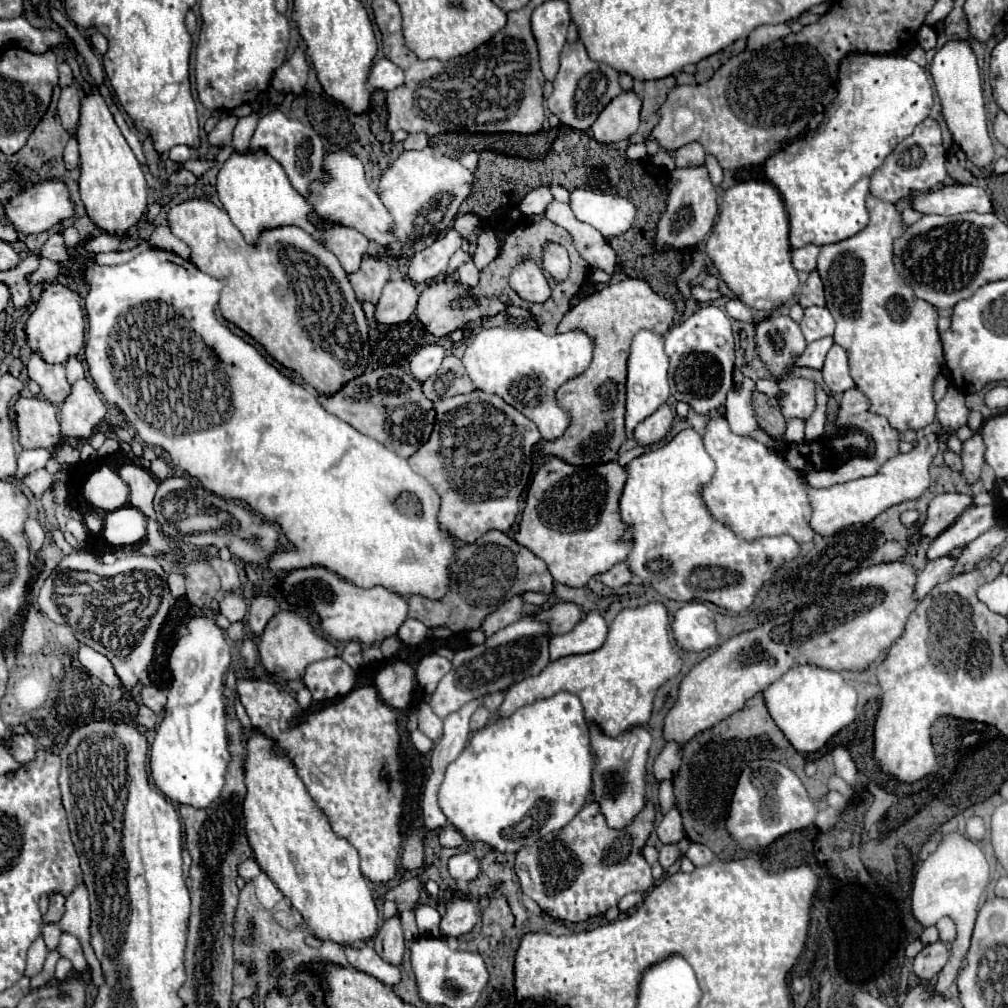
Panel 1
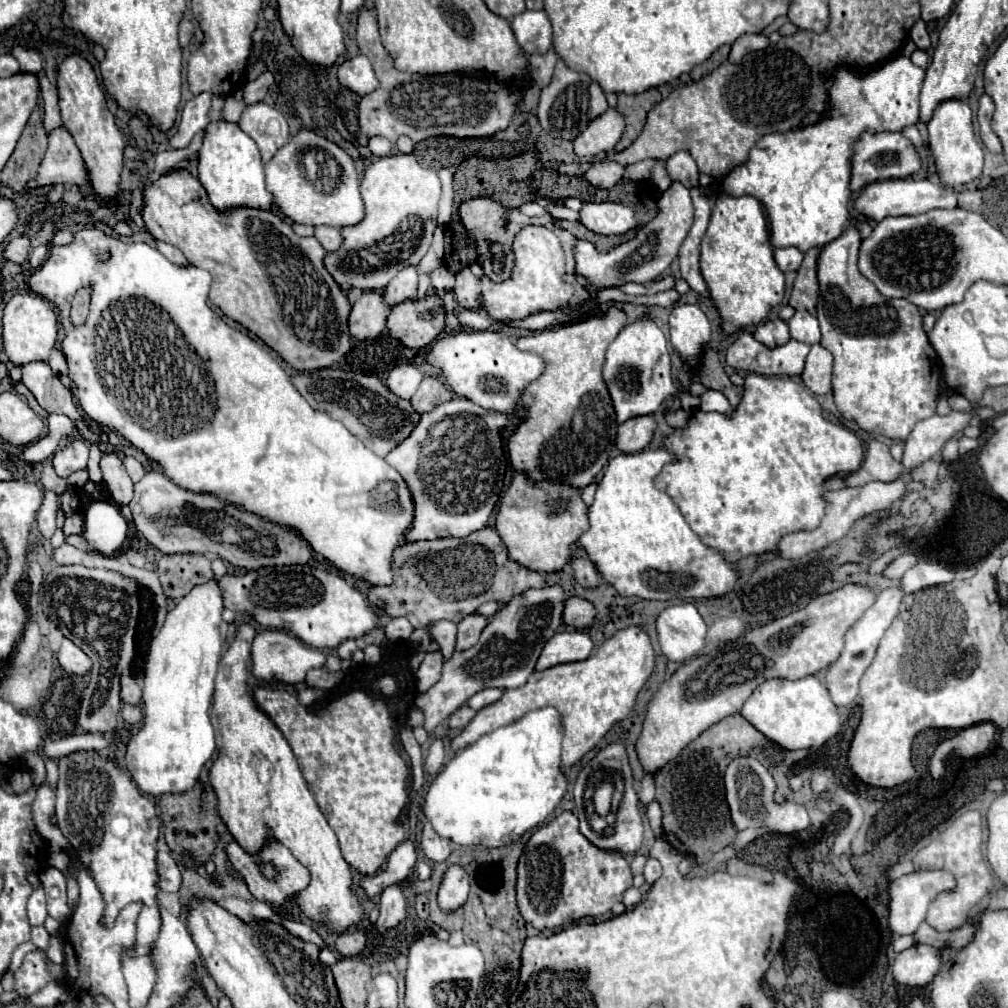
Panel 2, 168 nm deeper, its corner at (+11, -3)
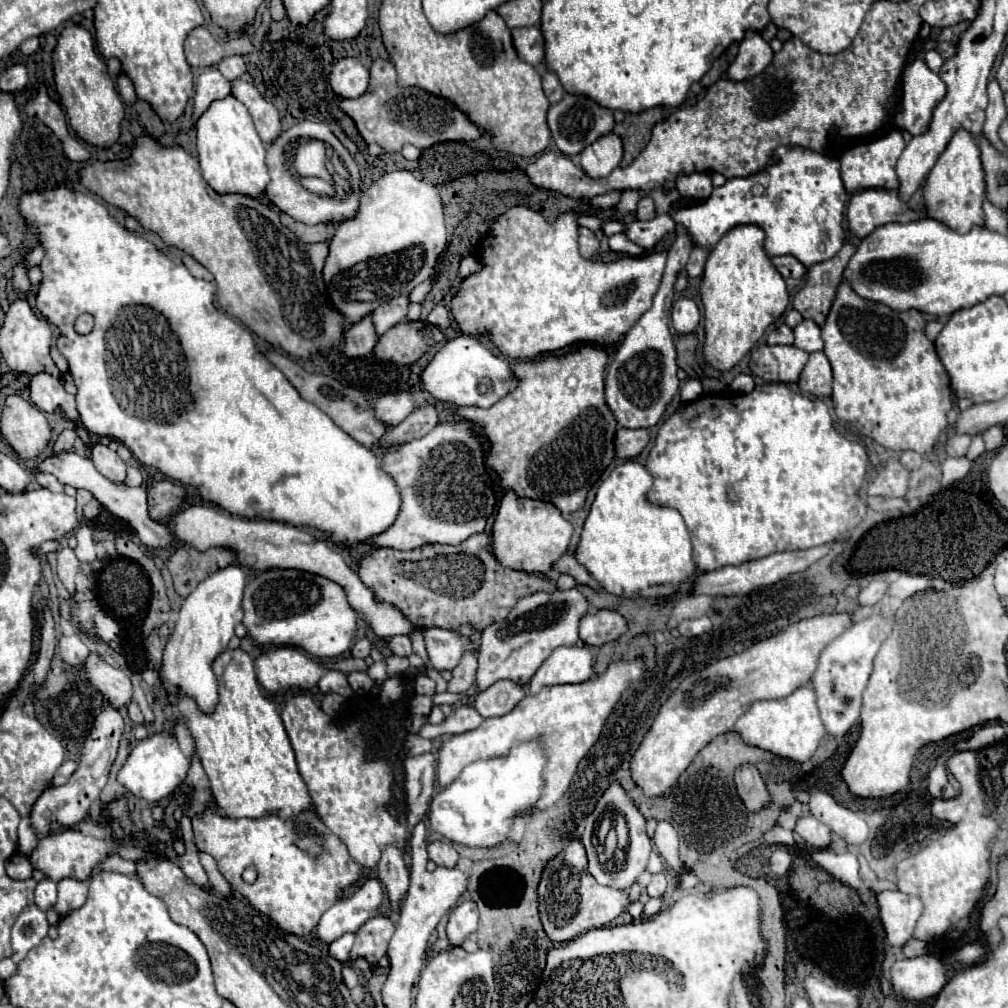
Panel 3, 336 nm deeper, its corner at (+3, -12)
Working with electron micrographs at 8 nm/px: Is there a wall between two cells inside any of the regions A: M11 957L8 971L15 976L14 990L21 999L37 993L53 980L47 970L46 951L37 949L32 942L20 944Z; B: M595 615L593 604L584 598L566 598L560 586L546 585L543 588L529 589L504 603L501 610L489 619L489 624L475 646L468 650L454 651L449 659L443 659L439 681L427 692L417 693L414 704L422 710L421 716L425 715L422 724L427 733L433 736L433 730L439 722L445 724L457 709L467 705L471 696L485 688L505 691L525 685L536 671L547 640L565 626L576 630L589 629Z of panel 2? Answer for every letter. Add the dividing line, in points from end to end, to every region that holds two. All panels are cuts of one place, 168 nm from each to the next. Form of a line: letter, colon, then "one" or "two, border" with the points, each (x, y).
A: two, border (37, 949), (31, 950), (21, 960), (14, 973)
B: two, border (566, 598), (561, 612), (562, 627)

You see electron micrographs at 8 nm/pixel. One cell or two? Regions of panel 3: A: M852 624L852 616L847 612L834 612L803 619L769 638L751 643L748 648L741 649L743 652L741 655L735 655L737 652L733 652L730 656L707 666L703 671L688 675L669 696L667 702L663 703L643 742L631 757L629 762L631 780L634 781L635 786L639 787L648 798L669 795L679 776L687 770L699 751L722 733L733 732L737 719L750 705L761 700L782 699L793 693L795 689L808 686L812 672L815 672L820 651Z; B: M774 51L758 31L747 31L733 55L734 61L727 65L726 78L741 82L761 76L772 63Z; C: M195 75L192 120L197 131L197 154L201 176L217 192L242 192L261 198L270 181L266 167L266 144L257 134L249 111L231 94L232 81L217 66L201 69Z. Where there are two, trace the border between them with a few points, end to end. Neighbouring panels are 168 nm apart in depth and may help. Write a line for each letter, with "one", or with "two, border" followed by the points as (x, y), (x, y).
A: one
B: one
C: two, border (230, 94), (213, 100), (202, 111), (195, 122)

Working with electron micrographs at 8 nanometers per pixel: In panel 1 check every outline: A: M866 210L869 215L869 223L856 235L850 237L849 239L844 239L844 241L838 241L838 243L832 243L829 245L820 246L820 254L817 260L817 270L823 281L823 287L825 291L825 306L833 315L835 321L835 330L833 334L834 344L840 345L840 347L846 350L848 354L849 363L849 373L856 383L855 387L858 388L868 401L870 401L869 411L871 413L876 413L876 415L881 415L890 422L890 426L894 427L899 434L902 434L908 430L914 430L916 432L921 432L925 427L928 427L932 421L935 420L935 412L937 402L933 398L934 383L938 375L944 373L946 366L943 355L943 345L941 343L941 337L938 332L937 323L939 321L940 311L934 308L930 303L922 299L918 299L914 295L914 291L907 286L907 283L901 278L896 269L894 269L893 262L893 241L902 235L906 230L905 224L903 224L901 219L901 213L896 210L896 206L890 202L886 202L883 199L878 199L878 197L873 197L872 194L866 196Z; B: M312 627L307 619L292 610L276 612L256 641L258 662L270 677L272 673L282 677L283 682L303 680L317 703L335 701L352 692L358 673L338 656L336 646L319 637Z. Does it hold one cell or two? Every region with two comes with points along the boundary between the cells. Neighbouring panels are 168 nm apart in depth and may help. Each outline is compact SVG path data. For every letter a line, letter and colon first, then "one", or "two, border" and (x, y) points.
A: one
B: two, border (337, 655), (312, 662), (305, 669), (302, 676), (303, 679)

